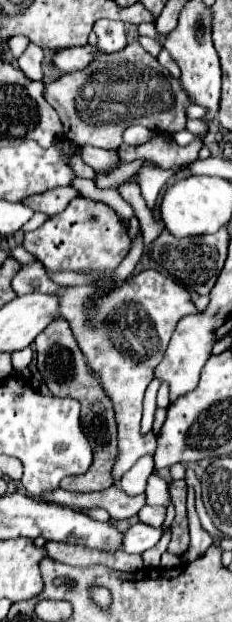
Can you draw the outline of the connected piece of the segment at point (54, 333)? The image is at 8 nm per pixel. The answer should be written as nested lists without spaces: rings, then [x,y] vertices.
[[[60,318],[58,322],[54,322],[54,326],[48,326],[42,334],[38,334],[34,344],[36,344],[36,354],[38,354],[38,370],[44,376],[44,382],[50,388],[50,392],[60,398],[66,398],[66,396],[74,398],[82,404],[80,422],[94,452],[92,466],[84,474],[64,478],[60,482],[60,488],[68,492],[102,492],[114,484],[112,466],[118,458],[118,430],[116,430],[114,406],[110,398],[106,396],[106,392],[102,390],[98,378],[94,378],[94,374],[90,372],[86,356],[82,354],[70,330],[70,324],[64,318]]]

